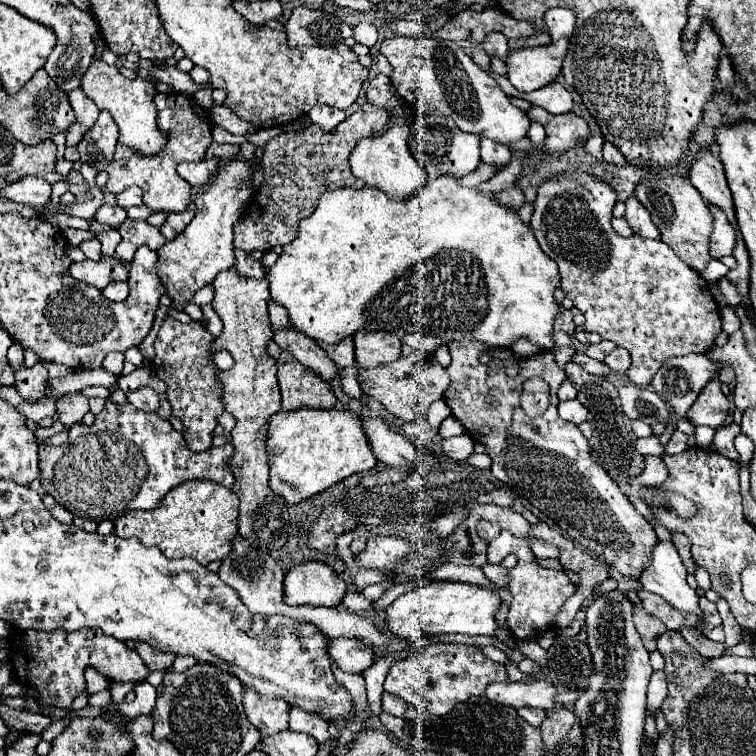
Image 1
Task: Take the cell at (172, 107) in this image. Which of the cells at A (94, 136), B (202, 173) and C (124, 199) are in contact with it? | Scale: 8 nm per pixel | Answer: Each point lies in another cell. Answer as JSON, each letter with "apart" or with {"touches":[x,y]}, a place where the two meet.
{"A":{"touches":[112,156]},"B":{"touches":[181,175]},"C":{"touches":[135,186]}}

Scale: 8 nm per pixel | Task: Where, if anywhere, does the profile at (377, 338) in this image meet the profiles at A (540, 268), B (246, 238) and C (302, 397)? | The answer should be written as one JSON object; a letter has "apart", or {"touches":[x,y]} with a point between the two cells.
{"A":{"touches":[378,330]},"B":"apart","C":"apart"}

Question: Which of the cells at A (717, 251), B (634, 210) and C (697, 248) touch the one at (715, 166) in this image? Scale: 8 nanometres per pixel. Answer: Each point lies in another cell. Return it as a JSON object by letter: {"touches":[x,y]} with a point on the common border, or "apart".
{"A":{"touches":[724,215]},"B":"apart","C":{"touches":[698,190]}}

